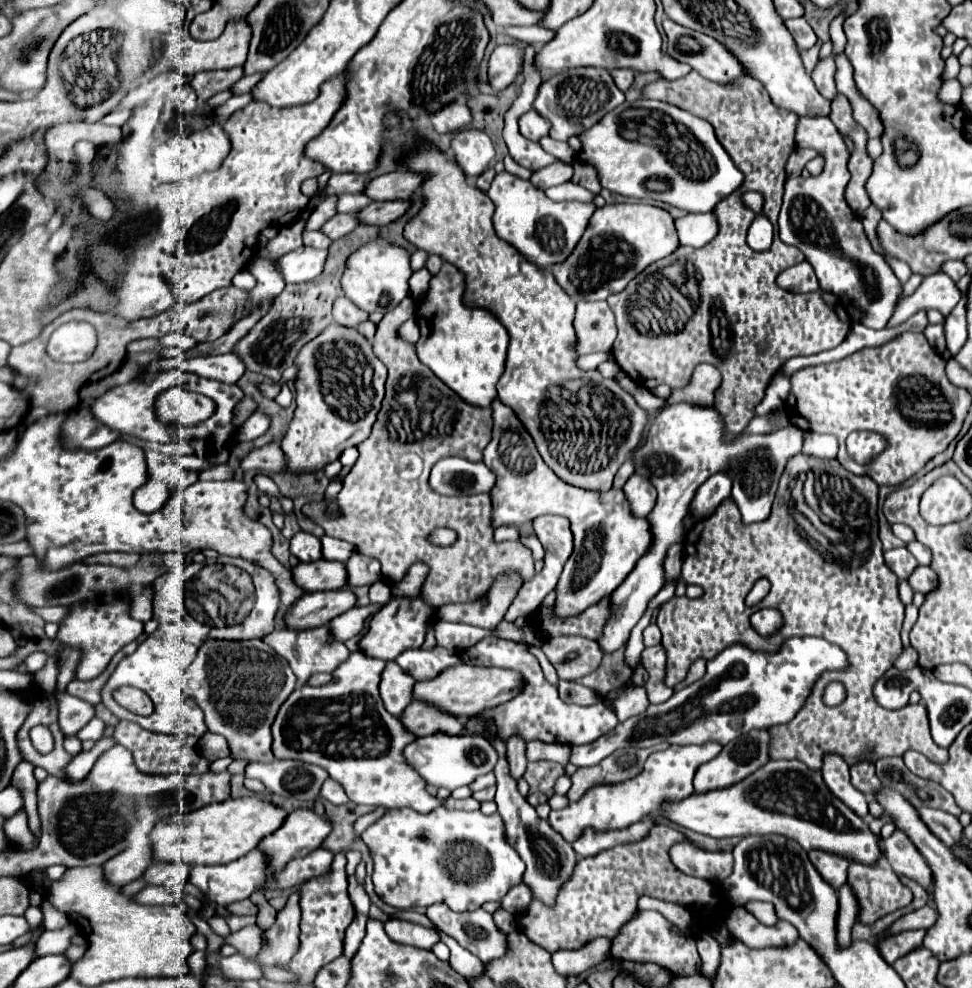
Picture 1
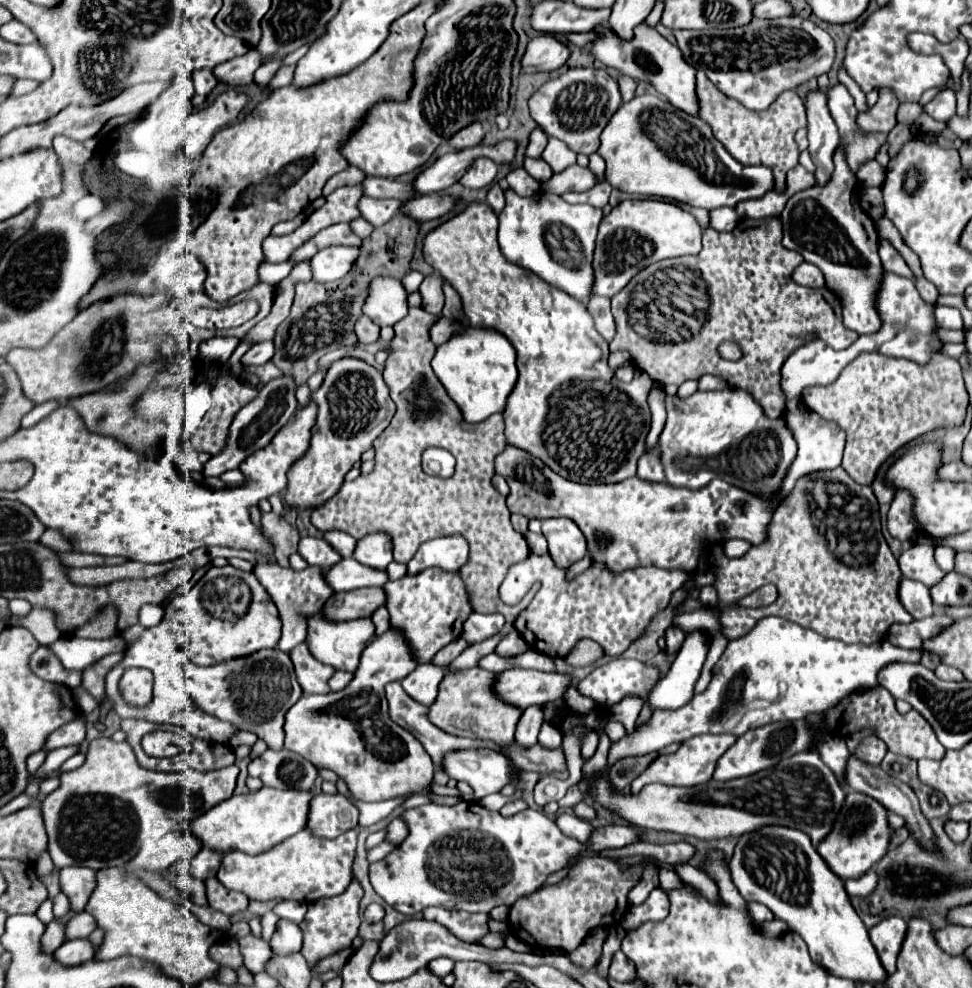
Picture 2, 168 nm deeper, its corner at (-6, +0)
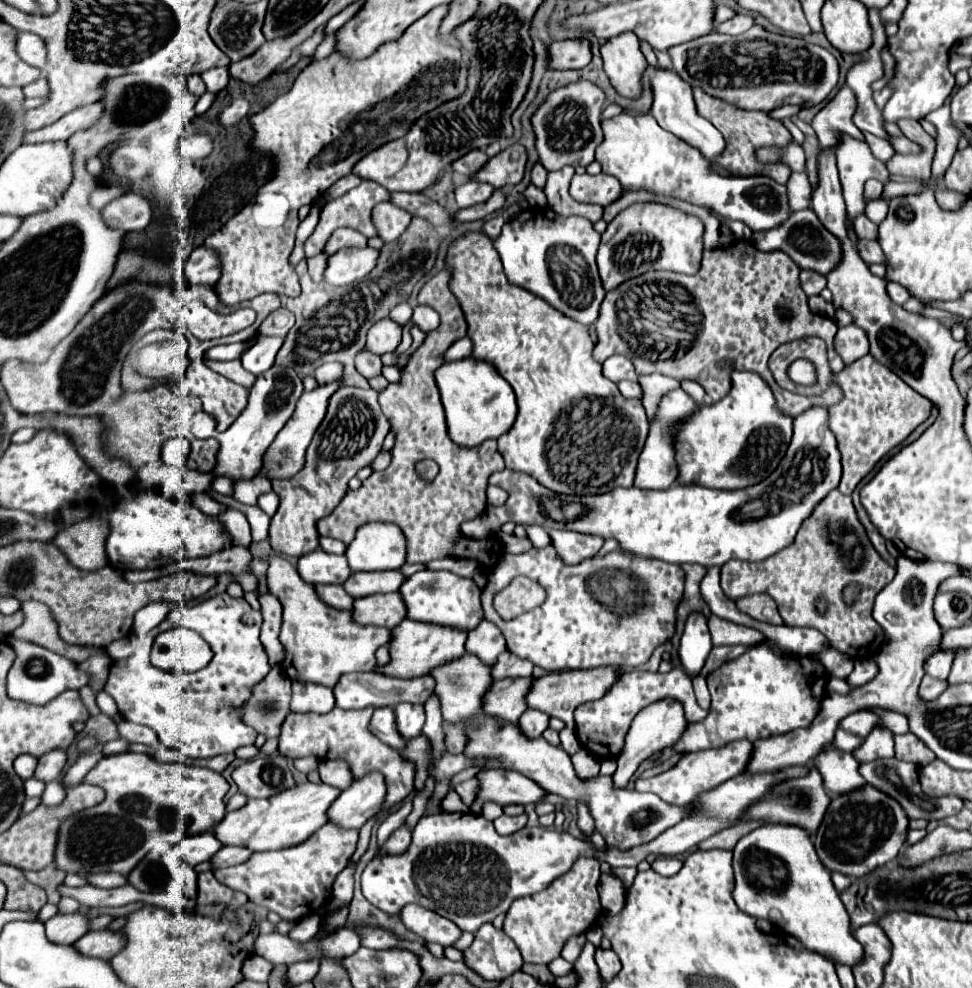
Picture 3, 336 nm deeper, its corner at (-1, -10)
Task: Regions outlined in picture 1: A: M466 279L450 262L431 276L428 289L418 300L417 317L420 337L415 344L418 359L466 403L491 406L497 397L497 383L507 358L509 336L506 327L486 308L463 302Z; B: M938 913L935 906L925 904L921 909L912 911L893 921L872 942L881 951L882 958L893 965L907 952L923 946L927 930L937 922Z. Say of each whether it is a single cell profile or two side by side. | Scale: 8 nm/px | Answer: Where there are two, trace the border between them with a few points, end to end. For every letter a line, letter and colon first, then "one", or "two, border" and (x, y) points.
A: one
B: two, border (926, 930), (923, 928), (902, 930), (885, 936), (877, 945)

